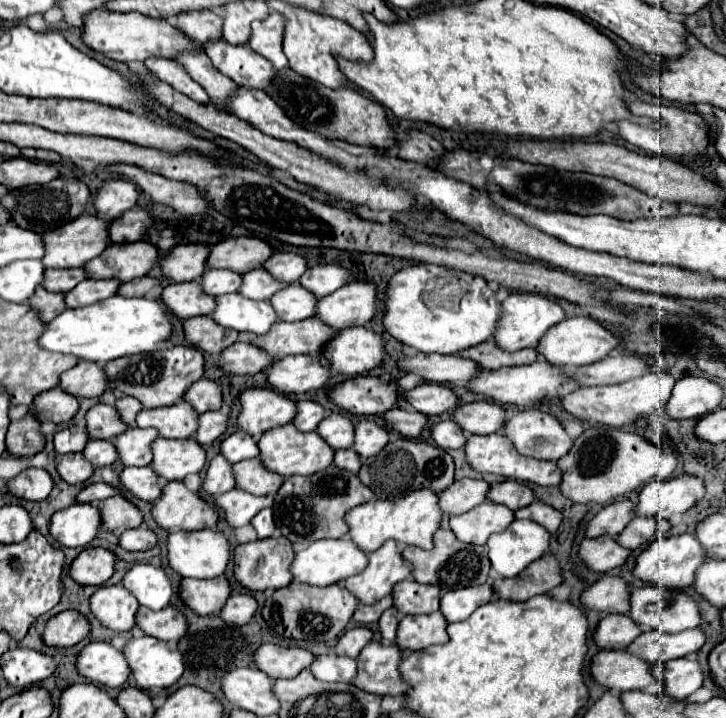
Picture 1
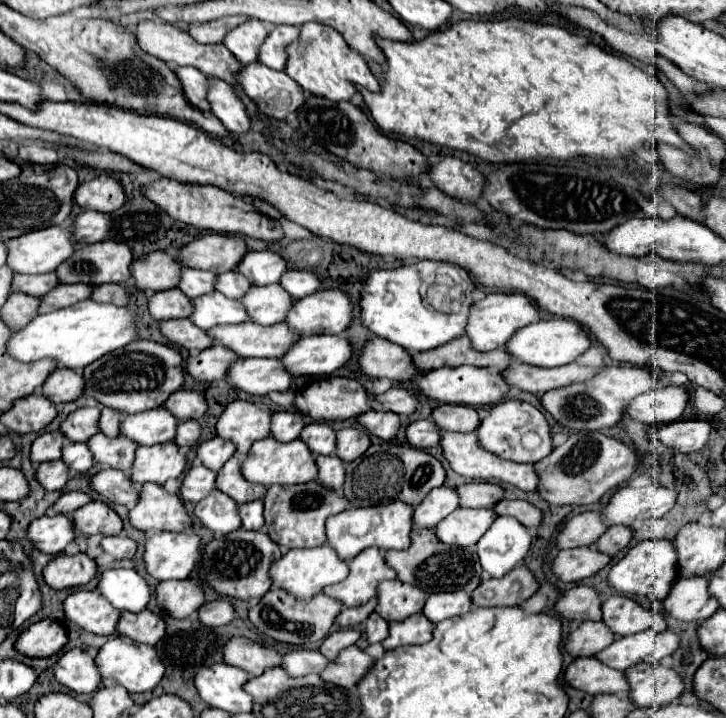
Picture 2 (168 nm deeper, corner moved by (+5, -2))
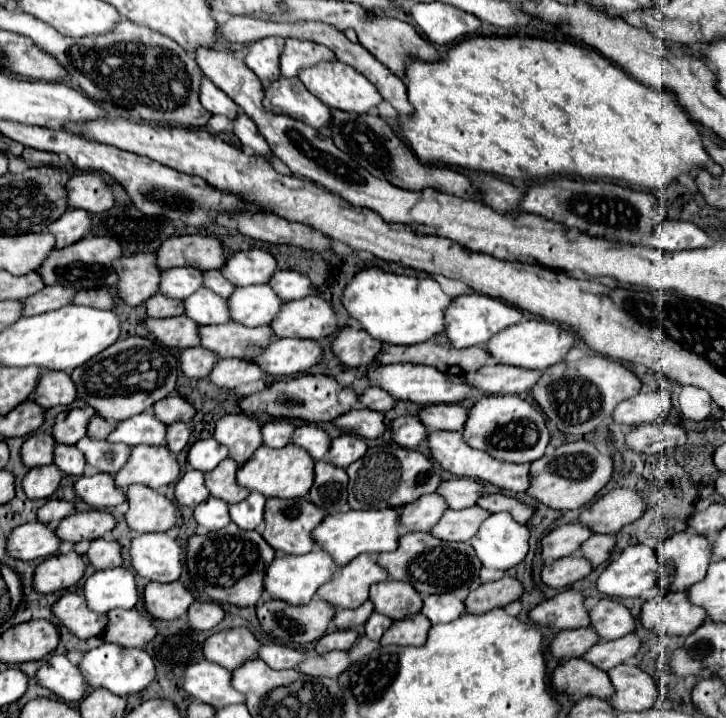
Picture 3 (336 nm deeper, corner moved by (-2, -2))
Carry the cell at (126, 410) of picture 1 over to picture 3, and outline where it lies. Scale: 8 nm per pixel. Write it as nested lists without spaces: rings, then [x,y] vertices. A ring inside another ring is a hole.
[[[96,415],[90,419],[88,423],[88,437],[96,437],[96,439],[108,439],[108,435],[116,429],[114,421],[106,421],[104,417]]]

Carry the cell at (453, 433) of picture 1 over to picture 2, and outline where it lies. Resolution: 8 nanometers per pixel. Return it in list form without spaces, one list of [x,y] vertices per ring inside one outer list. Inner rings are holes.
[[[421,419],[421,421],[413,421],[411,425],[407,425],[405,435],[407,435],[407,441],[411,447],[429,449],[429,447],[439,445],[441,431],[437,429],[437,425],[431,419]]]

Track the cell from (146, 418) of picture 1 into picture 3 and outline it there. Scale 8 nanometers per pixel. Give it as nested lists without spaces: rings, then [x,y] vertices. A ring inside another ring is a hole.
[[[144,411],[134,415],[132,419],[120,421],[116,431],[110,433],[108,441],[126,443],[130,447],[136,445],[162,445],[166,441],[166,425],[152,415],[152,411]]]

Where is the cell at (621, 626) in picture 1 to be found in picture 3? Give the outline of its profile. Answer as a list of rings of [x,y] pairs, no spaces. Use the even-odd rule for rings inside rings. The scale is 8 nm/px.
[[[582,627],[582,629],[568,629],[560,631],[556,639],[550,643],[552,655],[558,659],[572,659],[572,657],[584,657],[584,653],[594,645],[600,643],[600,637],[592,631],[592,627]]]

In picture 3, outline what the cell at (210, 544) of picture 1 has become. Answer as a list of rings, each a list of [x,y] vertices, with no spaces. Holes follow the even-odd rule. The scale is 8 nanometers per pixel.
[[[144,533],[132,539],[132,565],[148,581],[172,583],[184,571],[184,545],[168,533]]]

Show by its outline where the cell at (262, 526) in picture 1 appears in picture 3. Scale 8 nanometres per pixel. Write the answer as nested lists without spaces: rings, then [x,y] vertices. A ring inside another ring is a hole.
[[[252,491],[244,501],[230,505],[230,517],[240,529],[258,529],[264,519],[266,497]]]

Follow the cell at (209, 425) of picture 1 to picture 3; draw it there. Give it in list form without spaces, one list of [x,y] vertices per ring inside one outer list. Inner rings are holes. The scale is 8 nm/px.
[[[172,423],[172,425],[168,425],[166,443],[168,443],[170,451],[172,453],[180,453],[188,445],[190,435],[192,435],[192,427],[186,425],[186,423]]]

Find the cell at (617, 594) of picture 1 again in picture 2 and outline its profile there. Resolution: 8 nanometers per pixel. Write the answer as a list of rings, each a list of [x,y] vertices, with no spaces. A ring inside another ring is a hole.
[[[575,585],[561,595],[553,611],[569,621],[585,621],[587,617],[591,621],[601,621],[601,599],[593,587]]]

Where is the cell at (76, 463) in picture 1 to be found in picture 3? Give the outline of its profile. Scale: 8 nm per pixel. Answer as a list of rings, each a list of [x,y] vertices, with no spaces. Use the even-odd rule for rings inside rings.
[[[52,463],[52,465],[30,469],[26,473],[22,485],[30,499],[44,499],[44,497],[50,497],[58,489],[62,477],[64,477],[64,473]]]

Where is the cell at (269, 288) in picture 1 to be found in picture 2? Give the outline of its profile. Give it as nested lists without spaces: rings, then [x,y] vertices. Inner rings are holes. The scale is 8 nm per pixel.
[[[237,271],[221,273],[221,275],[217,275],[217,281],[215,281],[215,291],[223,293],[225,297],[231,297],[231,299],[239,299],[249,287],[251,287],[251,283],[243,275],[237,275]]]

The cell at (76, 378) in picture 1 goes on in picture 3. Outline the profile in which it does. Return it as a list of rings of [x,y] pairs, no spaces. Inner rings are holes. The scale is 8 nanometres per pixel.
[[[44,371],[34,393],[34,401],[40,403],[44,409],[56,405],[70,405],[76,397],[78,391],[70,375],[64,371]]]

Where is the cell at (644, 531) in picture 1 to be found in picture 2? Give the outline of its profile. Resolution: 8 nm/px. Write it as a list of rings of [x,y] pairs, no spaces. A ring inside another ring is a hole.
[[[613,525],[609,527],[597,541],[595,541],[595,547],[599,553],[605,553],[605,555],[615,555],[619,553],[621,549],[625,549],[629,545],[633,537],[633,531],[629,527],[623,527],[623,525]]]

